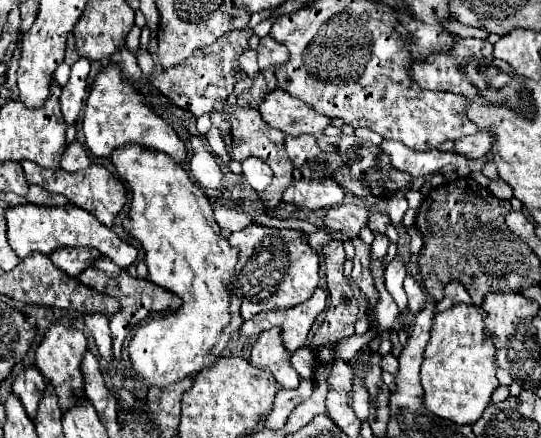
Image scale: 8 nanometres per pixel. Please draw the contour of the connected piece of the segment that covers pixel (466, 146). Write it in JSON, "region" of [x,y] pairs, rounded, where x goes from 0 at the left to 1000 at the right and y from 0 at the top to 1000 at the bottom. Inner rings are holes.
{"region":[[[900,292],[900,297],[885,297],[874,311],[860,311],[860,315],[845,320],[841,329],[845,329],[848,352],[856,352],[860,361],[896,361],[915,329],[915,311]]]}

